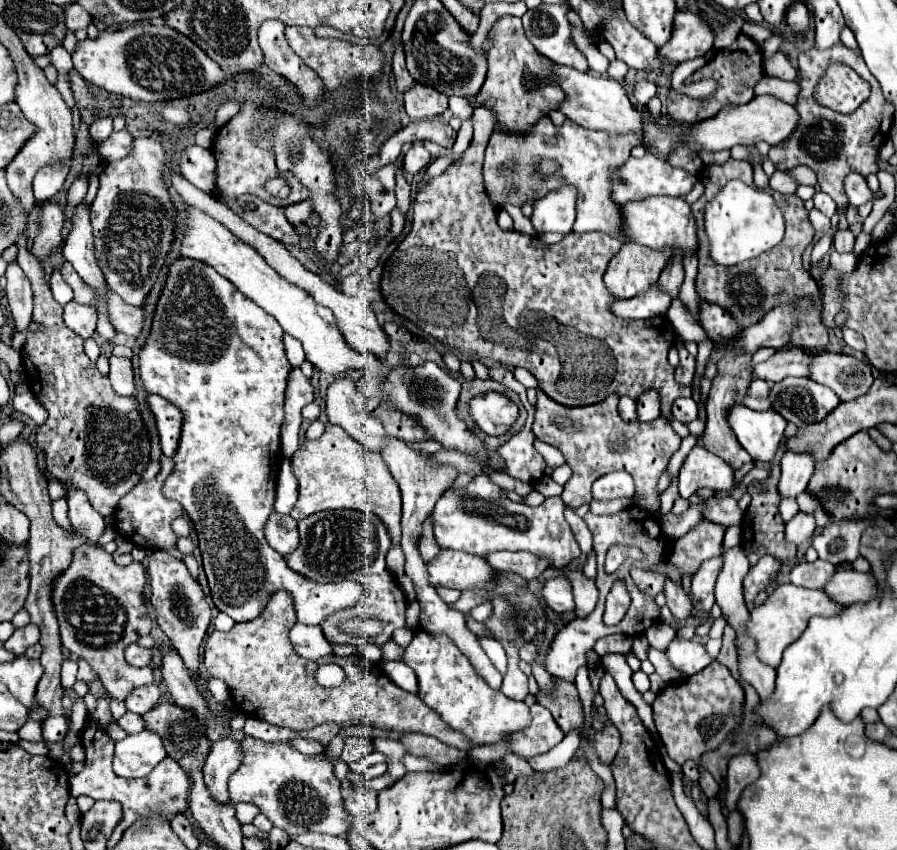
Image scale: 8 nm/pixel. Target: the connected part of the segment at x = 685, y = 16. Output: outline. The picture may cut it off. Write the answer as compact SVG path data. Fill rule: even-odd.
M680 10L674 18L674 30L672 38L666 46L662 46L658 52L660 56L668 58L674 64L704 56L712 50L714 44L714 30L700 14Z

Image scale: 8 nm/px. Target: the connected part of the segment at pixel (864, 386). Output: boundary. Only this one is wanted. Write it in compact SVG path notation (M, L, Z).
M822 352L814 356L810 364L810 378L822 386L832 388L842 402L854 400L868 392L874 380L866 362L834 352Z

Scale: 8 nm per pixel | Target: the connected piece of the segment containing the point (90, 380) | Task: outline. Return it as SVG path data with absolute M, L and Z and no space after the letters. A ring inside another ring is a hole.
M20 236L18 240L18 266L32 282L34 322L42 326L40 330L30 332L26 336L26 344L22 348L26 384L30 392L38 398L38 402L48 410L48 420L36 432L36 444L46 454L46 470L50 472L50 476L58 478L64 484L74 484L82 488L88 494L90 504L102 516L110 516L116 510L118 500L140 482L140 476L150 462L150 436L144 428L140 408L134 398L118 396L112 390L108 376L100 374L96 364L86 356L84 340L78 334L74 334L70 328L66 328L62 320L62 306L52 298L50 284L42 264L28 252L26 236Z

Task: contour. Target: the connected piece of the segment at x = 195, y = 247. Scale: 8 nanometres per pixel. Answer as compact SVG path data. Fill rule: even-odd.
M188 208L186 220L188 220L188 230L186 230L184 242L182 242L182 256L210 264L212 268L218 270L218 274L228 278L244 296L248 296L260 308L264 308L268 314L272 314L278 320L278 324L284 328L284 332L288 332L290 336L294 336L302 342L306 360L312 366L316 366L320 372L326 372L332 376L344 376L352 370L378 372L382 368L382 362L376 354L354 352L346 344L342 332L338 332L334 314L328 308L316 304L314 298L310 294L306 294L306 290L302 290L300 286L282 278L250 244L236 238L226 226L222 226L220 222L212 220L210 216L206 216L204 212L200 212L196 208Z

